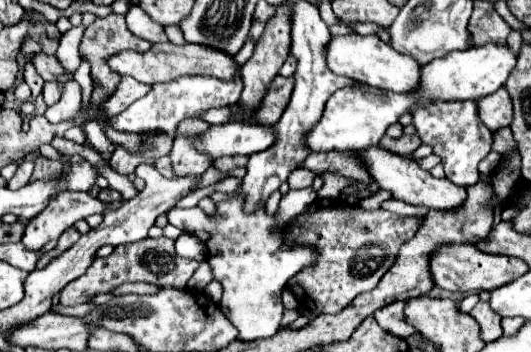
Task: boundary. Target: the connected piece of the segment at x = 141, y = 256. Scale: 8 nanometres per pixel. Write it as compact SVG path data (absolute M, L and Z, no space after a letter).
M148 237L148 239L136 241L136 243L118 245L118 247L114 247L112 255L96 257L82 277L74 279L60 291L60 305L72 307L72 305L80 305L80 303L90 303L100 293L110 293L124 283L136 283L136 281L154 283L158 287L184 289L186 283L190 281L192 273L196 271L196 267L198 267L198 261L176 255L174 241L168 237L160 237L160 239Z

